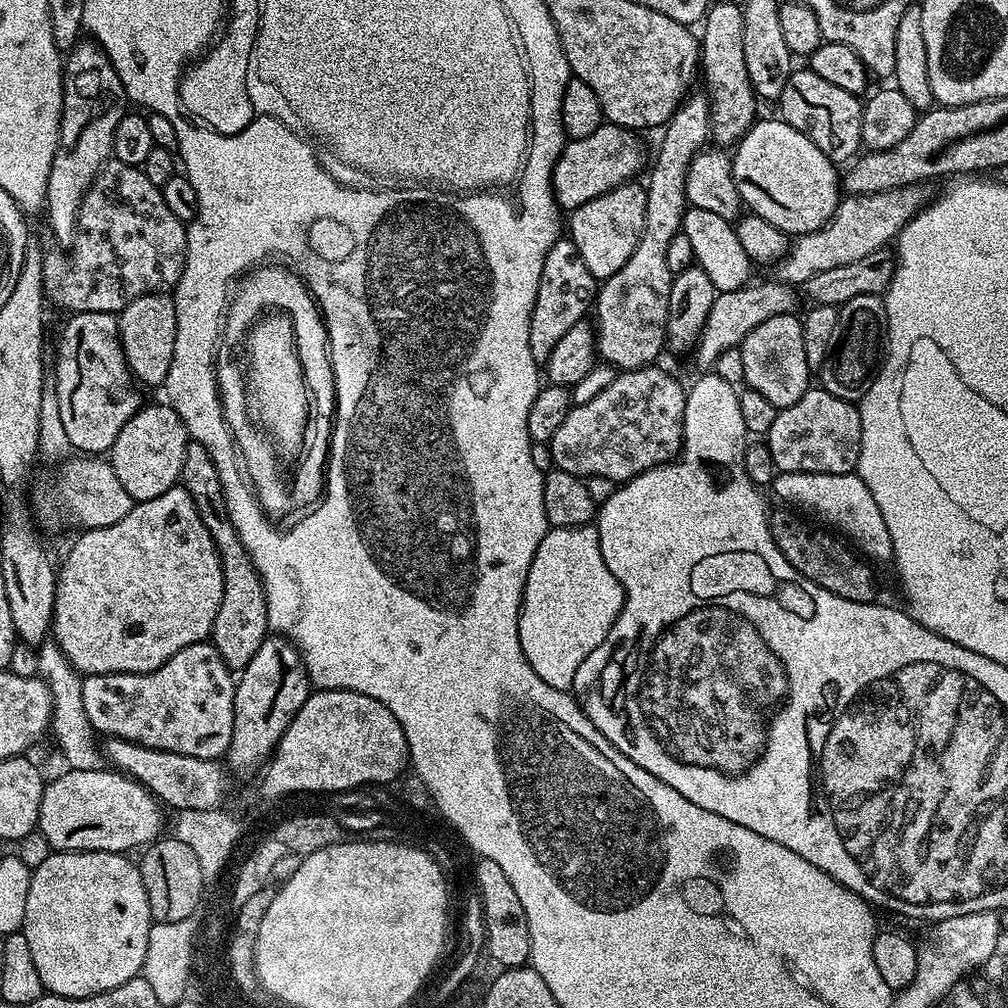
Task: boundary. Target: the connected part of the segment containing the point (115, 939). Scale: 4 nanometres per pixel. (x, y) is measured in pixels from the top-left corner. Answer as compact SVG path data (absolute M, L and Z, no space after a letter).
M57 852L32 869L26 918L22 929L45 989L71 1000L97 996L130 982L145 971L150 930L154 923L140 869L118 852Z

